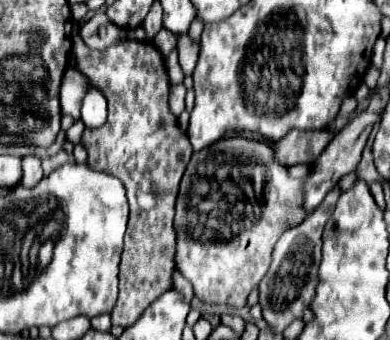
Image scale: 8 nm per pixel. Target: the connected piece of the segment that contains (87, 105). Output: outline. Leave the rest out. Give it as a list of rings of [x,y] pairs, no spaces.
[[[88,83],[88,93],[82,101],[82,123],[86,127],[100,127],[106,123],[106,99],[102,99],[102,93],[96,91],[92,83]]]

